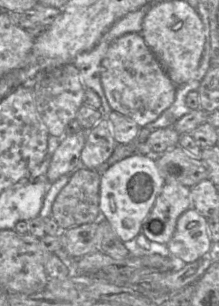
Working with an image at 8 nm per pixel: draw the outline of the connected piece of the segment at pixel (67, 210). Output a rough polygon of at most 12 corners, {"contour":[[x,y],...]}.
{"contour":[[79,168],[52,217],[62,229],[100,219],[101,173]]}

